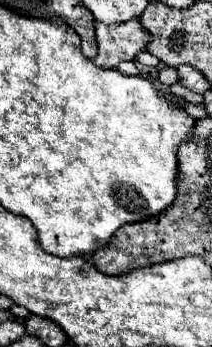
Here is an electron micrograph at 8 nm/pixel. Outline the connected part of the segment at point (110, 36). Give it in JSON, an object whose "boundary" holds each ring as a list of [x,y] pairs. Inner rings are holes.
{"boundary":[[[137,18],[113,26],[97,22],[95,32],[99,54],[93,58],[93,62],[103,68],[117,68],[123,60],[135,60],[135,56],[149,44],[149,34],[143,30]]]}

